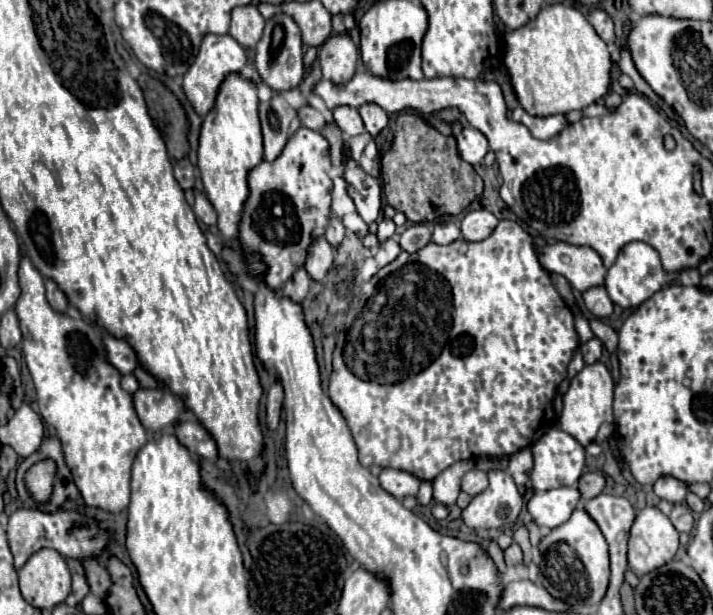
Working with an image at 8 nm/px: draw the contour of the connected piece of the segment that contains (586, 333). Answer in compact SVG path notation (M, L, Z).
M576 313L576 331L578 331L582 343L594 337L594 333L592 333L592 329L590 329L590 325L588 325L588 319L586 319L582 313Z

